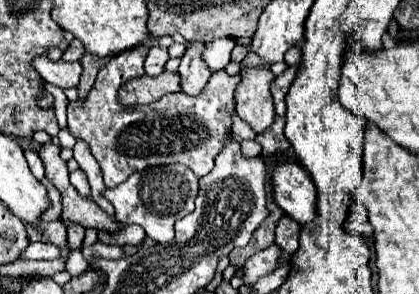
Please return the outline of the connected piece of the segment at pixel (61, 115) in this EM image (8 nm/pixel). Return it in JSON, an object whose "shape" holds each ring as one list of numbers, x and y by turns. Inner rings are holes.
{"shape":[[45,83,45,87,49,93,54,96,55,99,55,113,58,124,61,128,67,127,67,106,68,99,63,91,59,87,56,87,50,83]]}

